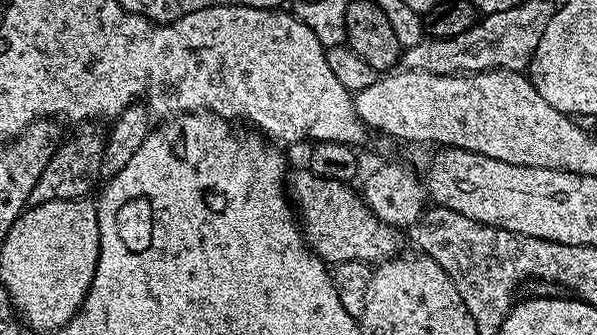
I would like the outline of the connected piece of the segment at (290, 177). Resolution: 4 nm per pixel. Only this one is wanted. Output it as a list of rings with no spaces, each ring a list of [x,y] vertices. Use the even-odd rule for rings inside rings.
[[[301,167],[287,174],[286,189],[294,202],[295,212],[304,231],[304,239],[308,248],[329,266],[335,267],[347,261],[366,261],[379,263],[387,261],[389,257],[397,256],[401,252],[400,237],[401,230],[395,229],[393,225],[382,223],[365,205],[363,196],[352,190],[353,186],[346,181],[335,181],[334,179],[322,179],[312,174],[311,169]]]

